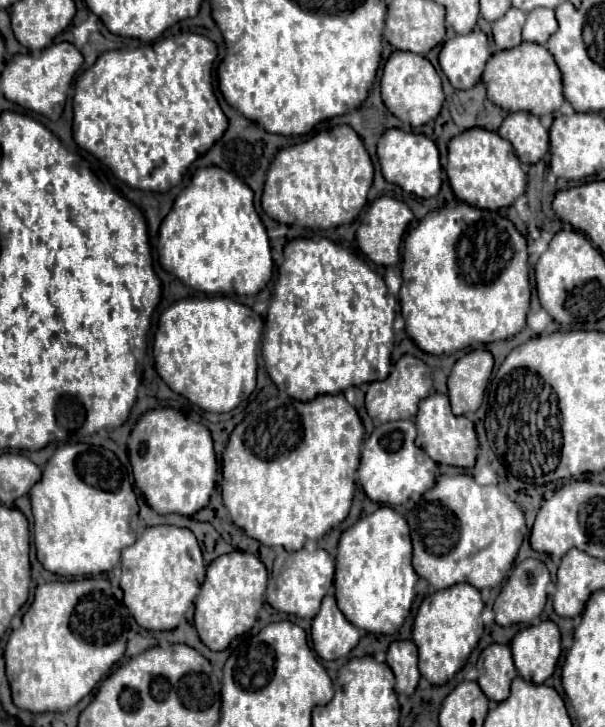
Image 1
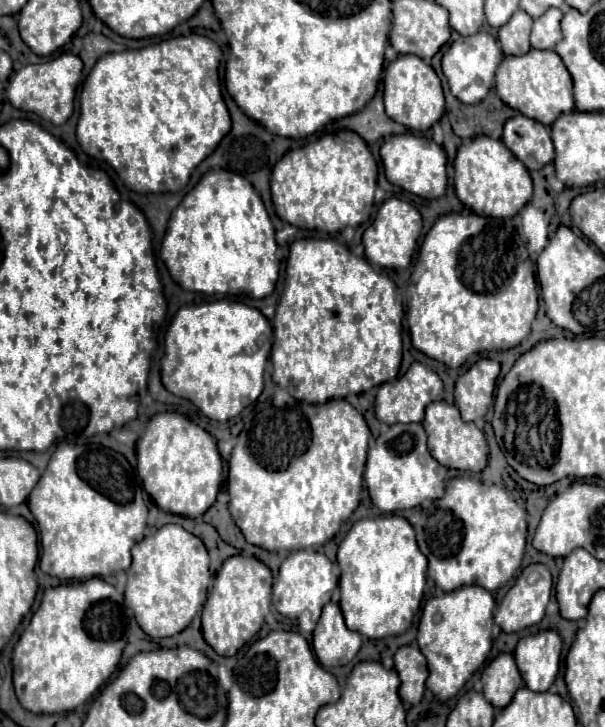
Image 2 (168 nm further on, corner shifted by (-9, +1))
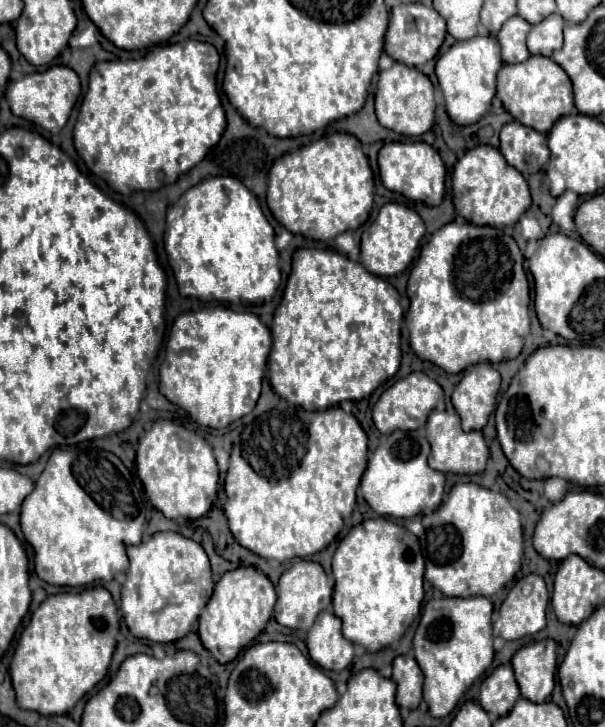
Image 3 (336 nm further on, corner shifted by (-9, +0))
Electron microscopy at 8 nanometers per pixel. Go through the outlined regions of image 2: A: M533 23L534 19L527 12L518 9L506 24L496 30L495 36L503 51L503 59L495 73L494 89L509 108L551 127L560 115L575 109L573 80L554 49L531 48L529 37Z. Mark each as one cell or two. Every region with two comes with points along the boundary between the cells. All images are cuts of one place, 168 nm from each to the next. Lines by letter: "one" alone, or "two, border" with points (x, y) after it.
A: two, border (531, 49), (517, 55), (503, 55)

